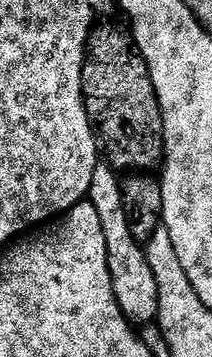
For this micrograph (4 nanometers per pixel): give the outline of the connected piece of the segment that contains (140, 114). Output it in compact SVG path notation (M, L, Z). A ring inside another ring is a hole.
M109 22L98 23L90 32L89 46L85 54L83 98L87 118L93 127L94 136L97 137L98 149L114 170L121 174L149 174L160 169L165 158L165 131L159 98L155 94L147 62L132 35L126 29L124 32L121 28L112 28L105 23Z

